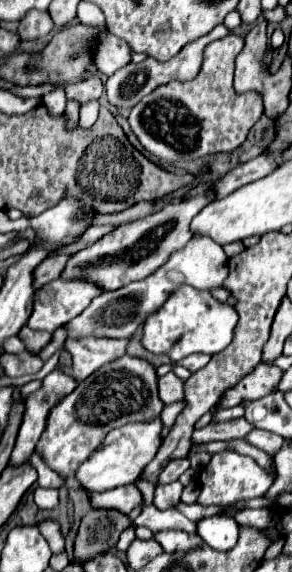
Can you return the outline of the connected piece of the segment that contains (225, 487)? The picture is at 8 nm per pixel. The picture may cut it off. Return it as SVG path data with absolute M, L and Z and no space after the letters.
M224 450L220 454L214 454L212 460L198 472L198 484L200 484L198 504L202 504L202 506L232 506L238 500L264 496L272 482L274 482L274 476L264 472L250 456L240 456L236 452Z

